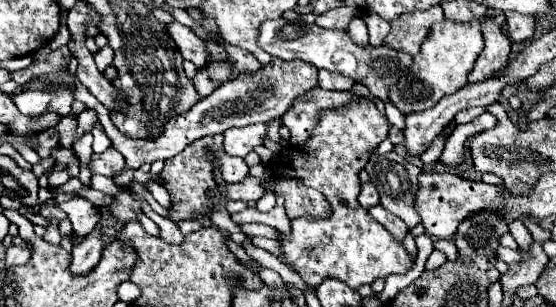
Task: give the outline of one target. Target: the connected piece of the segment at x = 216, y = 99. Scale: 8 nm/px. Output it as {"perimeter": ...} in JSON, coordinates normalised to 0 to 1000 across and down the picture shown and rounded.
{"perimeter":[[[129,182],[124,238],[135,254],[133,322],[149,332],[156,352],[171,358],[176,394],[189,417],[192,450],[200,456],[200,476],[225,508],[225,521],[228,521],[225,547],[250,547],[254,534],[275,528],[275,521],[304,521],[315,502],[322,502],[336,469],[344,469],[354,450],[365,450],[372,436],[401,436],[408,417],[419,417],[419,410],[448,410],[448,404],[466,404],[466,397],[484,397],[491,384],[502,384],[520,358],[520,345],[527,345],[527,332],[541,306],[570,287],[570,221],[567,215],[556,215],[552,202],[541,202],[541,195],[505,202],[505,189],[487,189],[487,202],[473,208],[462,235],[455,235],[455,241],[430,235],[426,254],[405,267],[383,306],[362,319],[354,332],[354,345],[347,345],[347,358],[336,358],[329,378],[304,391],[297,436],[290,436],[290,450],[236,456],[236,450],[225,450],[210,423],[210,410],[200,391],[196,358],[144,270],[135,244],[138,215],[140,199]]]}

